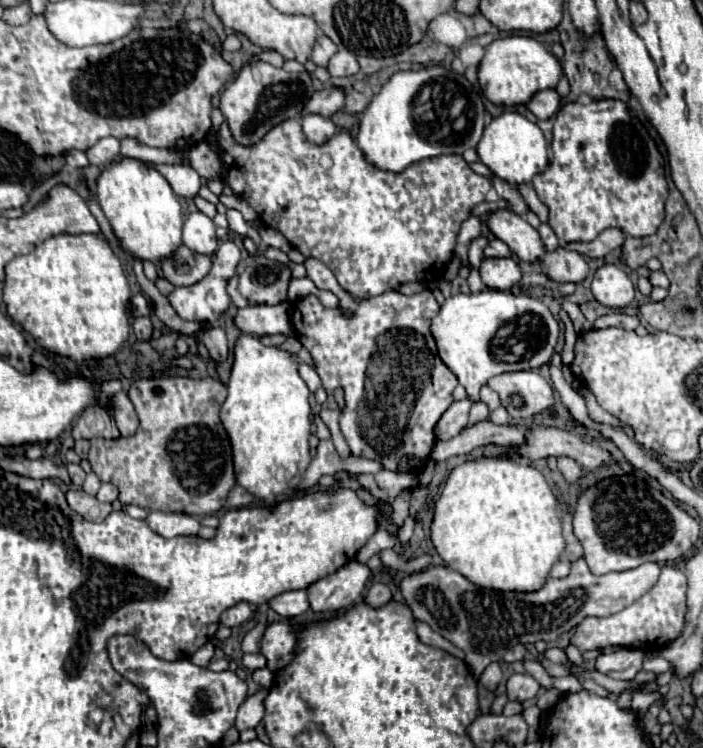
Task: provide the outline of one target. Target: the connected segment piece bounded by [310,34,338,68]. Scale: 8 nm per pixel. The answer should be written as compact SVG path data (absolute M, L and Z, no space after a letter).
M322 34L322 36L318 38L318 42L316 42L314 50L312 50L310 60L312 60L316 66L326 68L326 64L330 62L330 56L334 56L334 52L338 52L336 44L334 44L328 36L324 36L324 34Z

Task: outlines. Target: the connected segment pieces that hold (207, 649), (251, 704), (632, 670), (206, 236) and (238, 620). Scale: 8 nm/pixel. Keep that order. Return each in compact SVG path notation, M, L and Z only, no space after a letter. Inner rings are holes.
M208 642L208 644L204 644L204 646L190 658L190 662L196 664L196 666L202 666L202 668L204 668L204 666L210 662L212 656L214 656L214 646Z
M258 690L256 694L248 696L246 702L240 706L238 716L236 716L236 728L246 730L246 728L256 728L260 720L264 718L264 698L268 690Z
M620 648L612 654L602 654L596 660L596 668L616 680L634 680L634 676L642 670L644 652L632 648Z
M202 212L188 214L188 218L184 222L182 242L194 254L214 254L216 248L218 248L214 222L206 214L202 214Z
M240 602L240 604L236 604L234 608L228 608L226 612L222 612L220 624L222 624L222 626L228 626L228 628L234 628L234 626L244 624L250 616L252 616L250 604L248 604L248 602Z

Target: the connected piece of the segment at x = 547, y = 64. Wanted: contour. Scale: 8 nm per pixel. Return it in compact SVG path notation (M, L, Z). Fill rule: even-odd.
M508 36L494 40L478 66L478 82L482 92L492 104L526 104L530 96L538 90L556 88L560 80L560 64L554 54L550 54L540 42L528 36Z

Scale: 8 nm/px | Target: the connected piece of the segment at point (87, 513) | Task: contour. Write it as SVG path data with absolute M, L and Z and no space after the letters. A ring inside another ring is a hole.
M68 490L66 500L70 508L86 520L104 520L112 512L112 504L102 504L96 496L86 494L84 490Z

